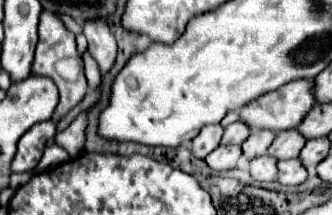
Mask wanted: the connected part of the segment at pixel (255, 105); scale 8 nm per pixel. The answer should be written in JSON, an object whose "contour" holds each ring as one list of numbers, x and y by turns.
{"contour":[[297,80,285,84,279,92,269,92,267,96,259,96,259,100,243,106,239,120,253,130,283,132,297,128,313,104,313,84]]}

